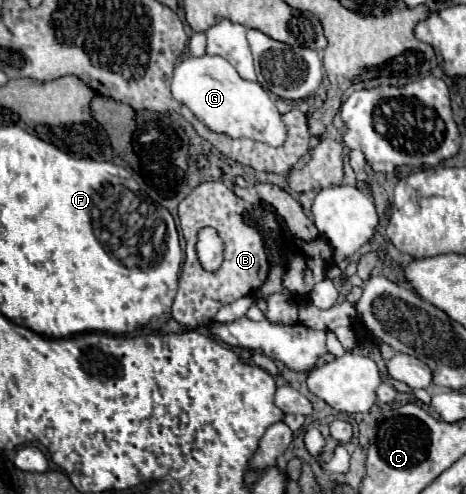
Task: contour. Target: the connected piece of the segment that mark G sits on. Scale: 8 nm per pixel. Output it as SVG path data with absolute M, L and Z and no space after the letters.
M206 54L202 58L190 56L182 60L174 70L172 96L186 104L194 116L214 132L224 132L232 138L258 140L268 146L282 146L286 142L288 130L268 92L258 82L240 78L236 68L220 56Z

